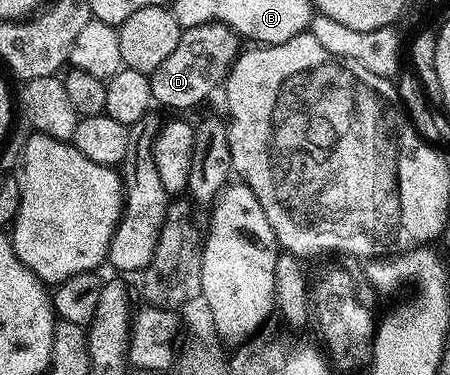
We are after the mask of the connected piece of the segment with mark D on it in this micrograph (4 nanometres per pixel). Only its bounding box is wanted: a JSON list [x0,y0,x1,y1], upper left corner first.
[149,22,240,108]

